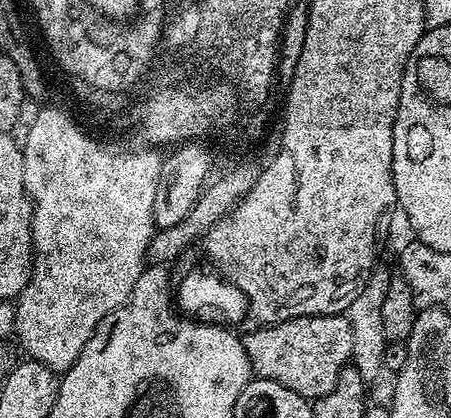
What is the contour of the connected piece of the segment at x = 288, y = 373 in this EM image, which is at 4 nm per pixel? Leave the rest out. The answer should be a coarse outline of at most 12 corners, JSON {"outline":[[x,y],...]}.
{"outline":[[344,314],[243,339],[254,376],[310,401],[350,366]]}

